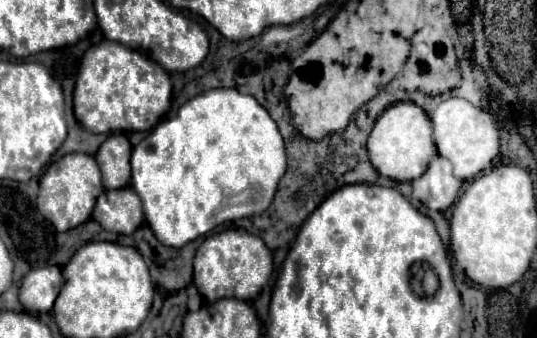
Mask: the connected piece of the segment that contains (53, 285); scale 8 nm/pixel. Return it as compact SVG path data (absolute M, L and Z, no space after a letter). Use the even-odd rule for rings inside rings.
M45 266L29 270L29 274L21 280L19 290L19 302L27 312L49 312L53 308L53 302L61 290L63 276L59 266Z

